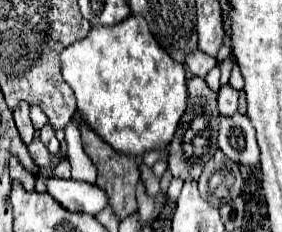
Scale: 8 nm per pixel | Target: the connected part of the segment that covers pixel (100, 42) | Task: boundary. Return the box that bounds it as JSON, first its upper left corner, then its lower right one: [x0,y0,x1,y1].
[61,16,187,154]

